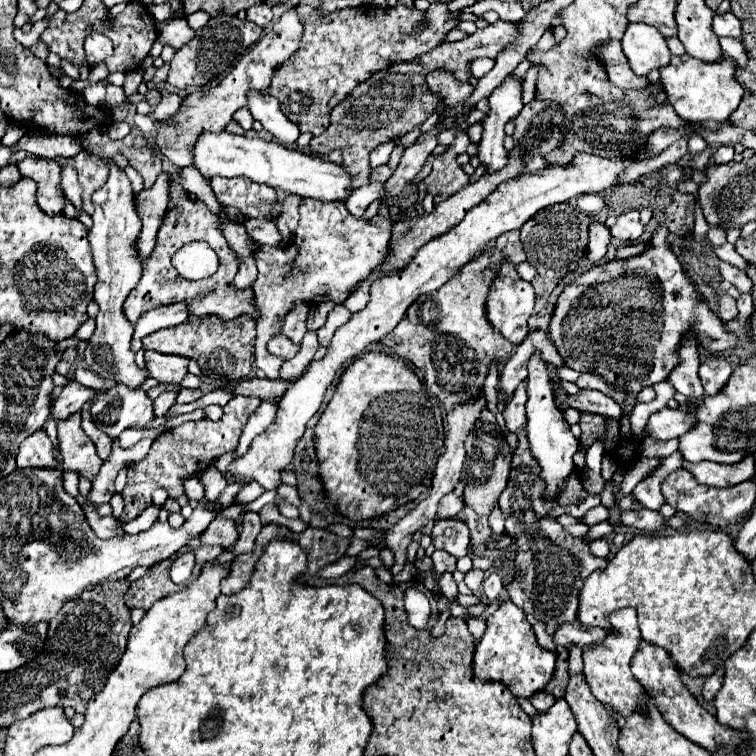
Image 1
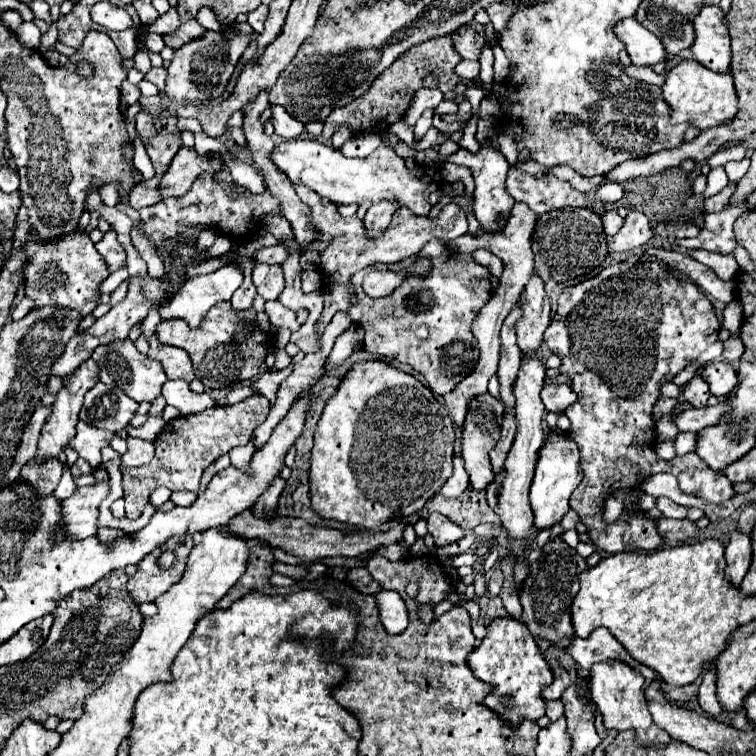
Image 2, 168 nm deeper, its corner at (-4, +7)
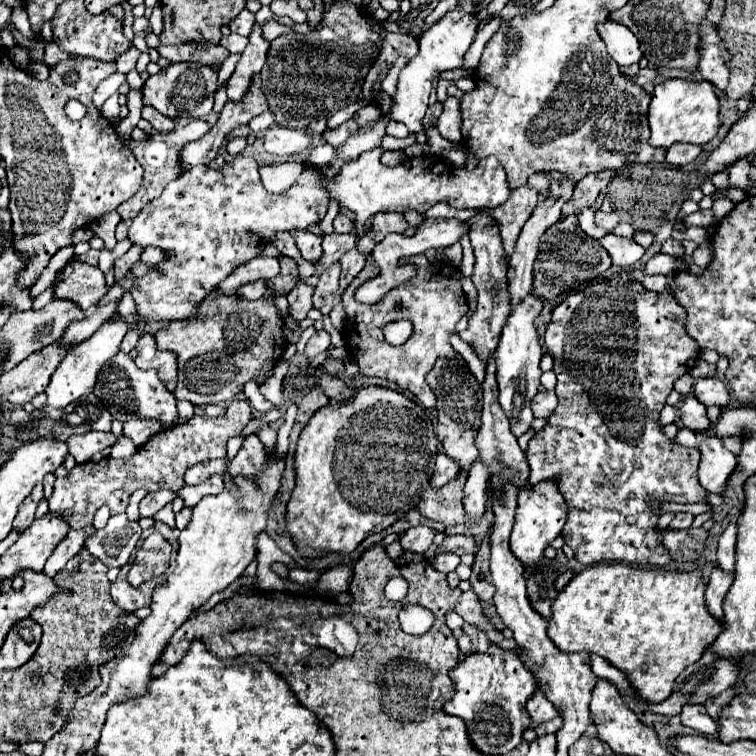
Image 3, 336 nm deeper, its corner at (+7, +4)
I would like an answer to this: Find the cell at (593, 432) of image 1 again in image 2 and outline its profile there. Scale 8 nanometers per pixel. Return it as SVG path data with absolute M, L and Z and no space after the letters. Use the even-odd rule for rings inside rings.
M615 263L603 269L597 277L587 279L579 285L565 287L559 303L557 313L551 325L545 331L547 347L561 357L559 373L571 379L571 389L577 393L577 401L565 409L565 415L571 421L571 427L565 431L571 437L579 451L581 451L581 467L583 467L583 481L571 495L571 509L577 511L581 523L587 527L591 543L605 551L605 553L621 553L621 551L655 551L665 541L658 533L656 521L641 515L637 499L641 497L643 489L641 483L651 477L651 471L667 471L677 477L679 489L687 495L701 497L709 503L723 503L735 495L731 481L703 463L703 459L695 453L687 453L683 457L675 457L665 461L657 457L655 445L655 419L653 419L653 405L661 397L659 389L663 383L673 381L673 377L685 369L695 357L699 357L711 343L717 341L721 323L709 303L709 299L701 293L697 285L691 281L679 281L669 275L665 265L659 263L639 263L629 267L625 263ZM621 491L629 493L623 501L623 515L615 523L607 525L603 519L605 501L609 497L617 497Z

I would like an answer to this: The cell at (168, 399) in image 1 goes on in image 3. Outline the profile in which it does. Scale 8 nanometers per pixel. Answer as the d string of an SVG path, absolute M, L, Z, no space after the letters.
M134 418L124 422L124 436L132 438L136 446L146 444L154 434L158 434L162 424L158 420L144 420L144 418Z

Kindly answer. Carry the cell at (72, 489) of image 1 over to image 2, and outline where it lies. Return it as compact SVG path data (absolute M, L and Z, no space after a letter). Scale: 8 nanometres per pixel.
M49 459L45 463L35 463L29 461L23 469L21 469L21 479L31 485L35 497L47 497L55 491L59 479L61 479L61 463L59 459Z

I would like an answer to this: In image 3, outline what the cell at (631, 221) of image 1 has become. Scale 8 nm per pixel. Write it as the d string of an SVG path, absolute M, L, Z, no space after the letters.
M606 234L604 238L600 238L600 244L608 250L612 264L620 266L620 268L630 268L646 252L638 242L634 242L630 238L620 238L616 234Z

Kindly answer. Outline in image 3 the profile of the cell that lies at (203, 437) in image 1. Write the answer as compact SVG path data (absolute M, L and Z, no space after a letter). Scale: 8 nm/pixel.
M232 400L226 414L218 418L210 416L192 416L184 424L174 424L156 436L152 436L146 444L140 446L138 454L130 460L114 460L104 458L100 462L76 464L68 476L56 478L52 498L48 500L50 510L60 510L71 529L80 530L91 525L94 514L100 506L108 506L111 515L125 513L129 498L134 490L144 488L148 492L168 488L178 492L184 488L184 472L204 460L226 458L226 442L232 436L238 436L252 418L252 408L248 400Z

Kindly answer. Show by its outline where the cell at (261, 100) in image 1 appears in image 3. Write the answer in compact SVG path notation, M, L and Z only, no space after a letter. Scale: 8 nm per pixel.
M268 128L264 134L264 148L270 154L278 156L294 156L302 154L310 146L310 136L302 130L290 130L290 128Z

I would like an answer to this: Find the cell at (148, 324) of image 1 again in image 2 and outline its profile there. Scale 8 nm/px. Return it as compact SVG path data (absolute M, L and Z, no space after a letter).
M231 263L219 271L187 281L167 307L159 307L161 319L185 319L189 325L199 325L203 313L221 301L229 301L241 285L243 271Z

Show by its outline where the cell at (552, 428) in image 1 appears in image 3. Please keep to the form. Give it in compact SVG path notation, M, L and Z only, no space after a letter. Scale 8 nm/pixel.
M556 476L546 478L534 486L528 484L518 492L518 510L516 510L516 524L510 536L510 548L512 552L526 564L526 566L536 566L542 558L542 552L550 542L562 532L564 528L564 516L566 516L566 504L564 496L560 494L556 486Z

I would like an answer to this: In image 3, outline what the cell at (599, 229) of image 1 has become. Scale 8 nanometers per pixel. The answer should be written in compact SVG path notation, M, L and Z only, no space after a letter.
M602 210L596 212L596 226L604 228L606 232L614 232L614 228L618 226L618 222L620 222L620 218L618 218L616 212L610 212L610 214L606 214Z

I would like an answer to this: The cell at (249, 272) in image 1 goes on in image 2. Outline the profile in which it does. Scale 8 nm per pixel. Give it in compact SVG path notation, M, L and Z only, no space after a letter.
M275 245L275 247L265 247L255 253L257 263L283 263L289 257L289 247L287 245Z

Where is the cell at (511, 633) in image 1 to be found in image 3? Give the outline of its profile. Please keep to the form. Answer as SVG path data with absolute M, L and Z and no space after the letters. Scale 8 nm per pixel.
M490 644L486 652L468 654L460 660L458 666L450 670L450 676L456 682L456 694L444 704L444 712L466 720L476 748L488 754L506 754L516 748L522 742L522 732L532 724L526 700L538 688L532 672L524 668L516 652Z

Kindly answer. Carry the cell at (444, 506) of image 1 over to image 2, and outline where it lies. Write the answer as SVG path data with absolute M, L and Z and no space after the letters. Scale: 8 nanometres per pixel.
M455 455L453 457L453 475L447 479L441 493L445 497L459 497L461 493L467 491L467 487L469 487L469 477L463 469L463 459L459 459L459 455Z

